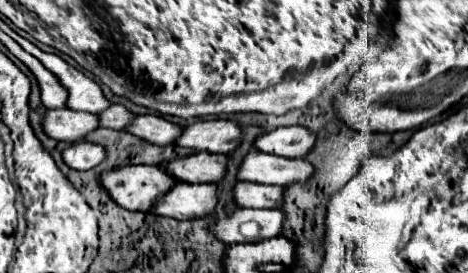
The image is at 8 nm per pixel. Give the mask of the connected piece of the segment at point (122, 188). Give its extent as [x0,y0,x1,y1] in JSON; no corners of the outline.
[101,165,179,211]

